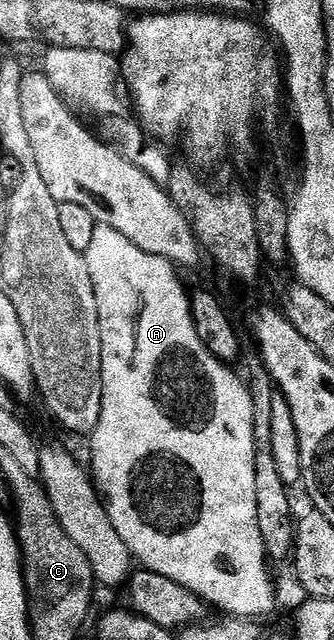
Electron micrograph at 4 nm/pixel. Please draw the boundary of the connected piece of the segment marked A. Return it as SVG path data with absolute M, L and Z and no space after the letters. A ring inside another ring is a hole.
M97 225L94 239L83 255L86 267L90 267L90 279L94 283L96 320L102 331L102 415L90 434L90 473L107 504L114 531L122 535L122 543L126 543L133 558L143 568L158 575L166 575L166 579L174 579L174 583L182 583L186 591L194 591L194 595L198 595L213 610L221 609L221 614L245 619L270 616L276 609L276 589L268 574L270 558L264 552L262 531L258 531L258 498L254 496L254 403L247 384L241 378L239 381L229 366L214 359L214 355L206 351L202 339L198 339L198 331L194 331L190 315L188 293L180 282L181 274L177 266L172 262L158 255L150 255L142 251L142 247L134 247L126 235L118 235L114 227L105 225Z

